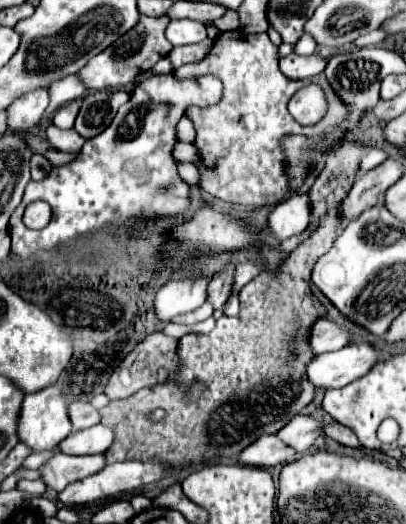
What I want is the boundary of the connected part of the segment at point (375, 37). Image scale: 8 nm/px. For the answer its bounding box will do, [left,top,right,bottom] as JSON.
[355,30,388,48]

